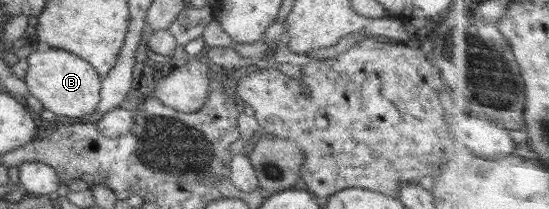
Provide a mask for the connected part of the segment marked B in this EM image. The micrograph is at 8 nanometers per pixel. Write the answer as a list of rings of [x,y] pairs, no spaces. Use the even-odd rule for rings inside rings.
[[[43,48],[30,54],[24,78],[29,93],[35,96],[46,110],[57,116],[80,118],[91,115],[100,102],[101,78],[86,60],[61,49]]]

